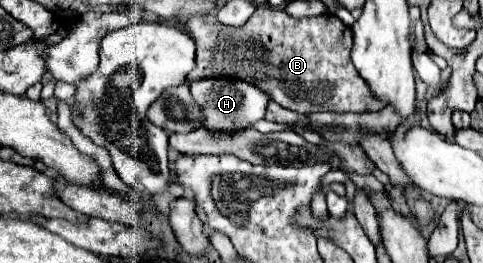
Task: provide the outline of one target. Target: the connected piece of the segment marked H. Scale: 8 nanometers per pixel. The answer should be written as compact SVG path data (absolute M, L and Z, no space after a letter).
M209 78L191 84L191 94L195 102L201 106L205 116L205 126L213 130L235 130L235 128L249 128L255 120L265 116L265 106L269 96L263 94L253 84L231 80L231 78Z

